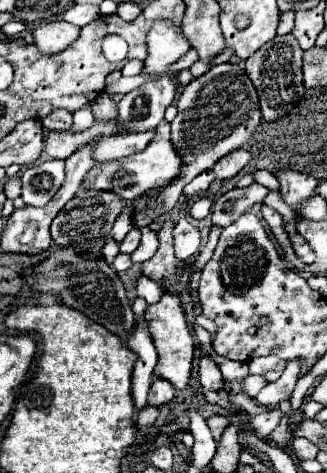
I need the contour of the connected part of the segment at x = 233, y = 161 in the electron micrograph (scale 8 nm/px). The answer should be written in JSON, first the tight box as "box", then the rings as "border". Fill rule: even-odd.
{"box":[214,149,250,181],"border":[[[238,149],[238,151],[232,151],[228,155],[224,155],[216,165],[214,165],[214,175],[222,181],[226,179],[232,179],[234,175],[238,175],[250,161],[250,153],[244,151],[244,149]]]}

